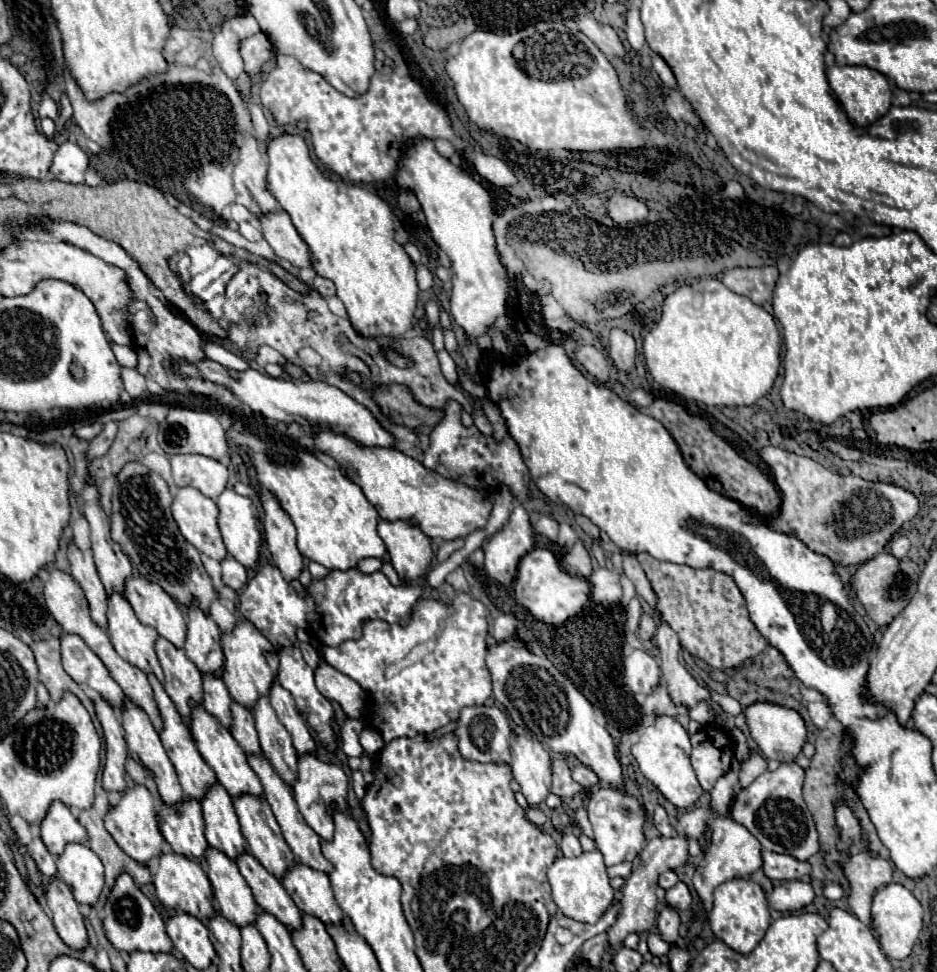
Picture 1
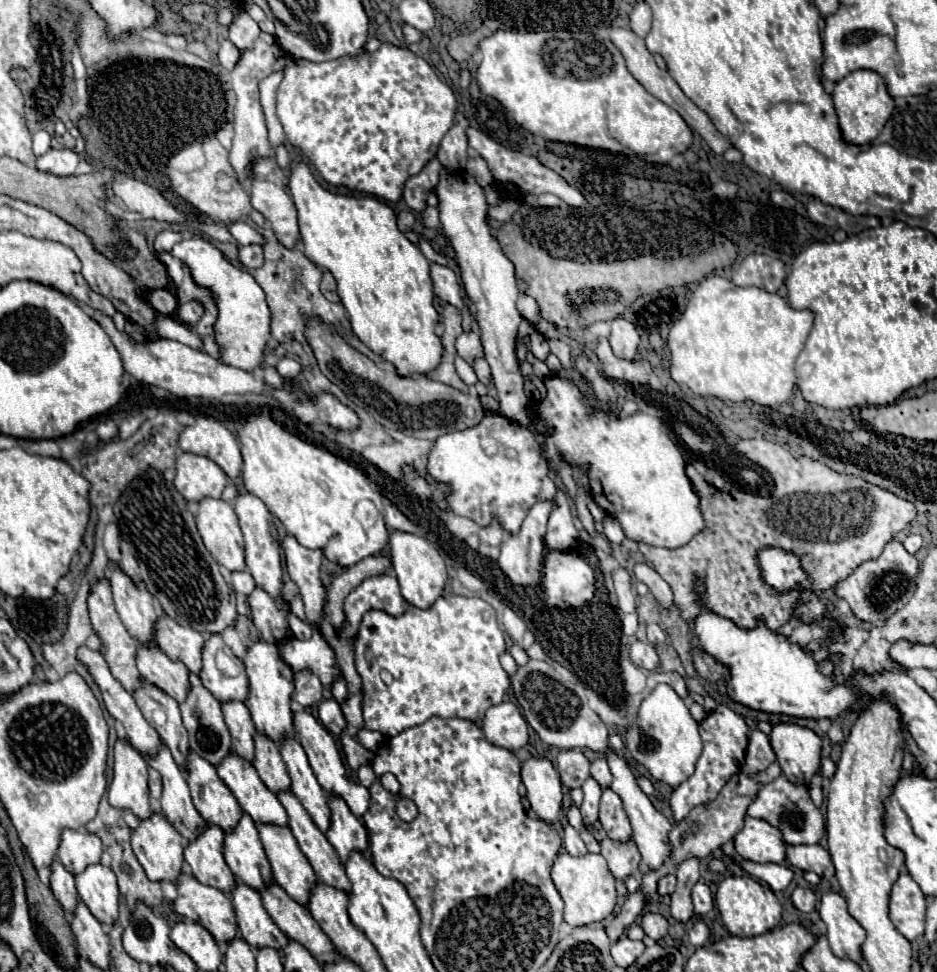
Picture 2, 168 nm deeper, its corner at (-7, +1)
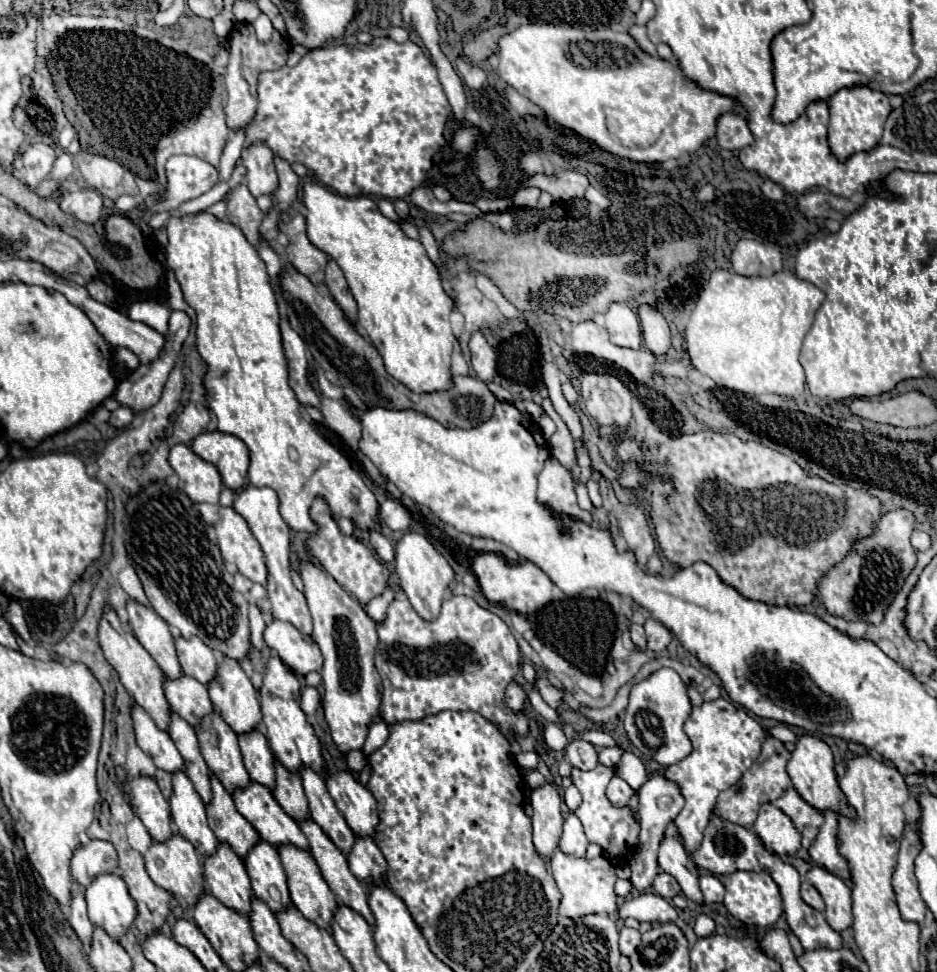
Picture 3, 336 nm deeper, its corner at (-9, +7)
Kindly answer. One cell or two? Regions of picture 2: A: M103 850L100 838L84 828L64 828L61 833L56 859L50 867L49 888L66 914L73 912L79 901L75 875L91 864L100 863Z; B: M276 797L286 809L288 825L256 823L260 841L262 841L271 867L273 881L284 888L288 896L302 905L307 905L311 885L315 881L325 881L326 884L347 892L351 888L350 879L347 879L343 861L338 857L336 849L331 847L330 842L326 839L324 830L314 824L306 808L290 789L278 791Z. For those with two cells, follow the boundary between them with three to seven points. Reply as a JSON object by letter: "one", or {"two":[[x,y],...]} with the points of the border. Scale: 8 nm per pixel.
{"A":{"two":[[56,857],[65,867],[74,875]]},"B":{"two":[[287,826],[302,853],[318,880]]}}

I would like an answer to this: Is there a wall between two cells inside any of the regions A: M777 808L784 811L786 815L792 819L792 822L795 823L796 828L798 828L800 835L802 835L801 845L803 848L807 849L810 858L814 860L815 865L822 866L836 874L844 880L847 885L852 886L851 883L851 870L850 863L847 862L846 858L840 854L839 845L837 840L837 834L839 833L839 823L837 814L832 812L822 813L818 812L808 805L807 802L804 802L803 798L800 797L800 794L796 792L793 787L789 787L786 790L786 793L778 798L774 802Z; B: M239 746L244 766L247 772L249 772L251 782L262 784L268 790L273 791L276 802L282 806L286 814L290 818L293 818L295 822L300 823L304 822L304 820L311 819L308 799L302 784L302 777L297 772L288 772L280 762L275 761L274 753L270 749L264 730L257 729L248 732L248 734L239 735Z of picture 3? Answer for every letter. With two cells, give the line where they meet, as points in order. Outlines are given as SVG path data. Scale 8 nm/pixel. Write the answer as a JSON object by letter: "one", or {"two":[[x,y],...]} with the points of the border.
{"A":{"two":[[823,815],[823,823],[818,830],[815,840],[808,849]]},"B":{"two":[[275,761],[275,785],[273,791]]}}

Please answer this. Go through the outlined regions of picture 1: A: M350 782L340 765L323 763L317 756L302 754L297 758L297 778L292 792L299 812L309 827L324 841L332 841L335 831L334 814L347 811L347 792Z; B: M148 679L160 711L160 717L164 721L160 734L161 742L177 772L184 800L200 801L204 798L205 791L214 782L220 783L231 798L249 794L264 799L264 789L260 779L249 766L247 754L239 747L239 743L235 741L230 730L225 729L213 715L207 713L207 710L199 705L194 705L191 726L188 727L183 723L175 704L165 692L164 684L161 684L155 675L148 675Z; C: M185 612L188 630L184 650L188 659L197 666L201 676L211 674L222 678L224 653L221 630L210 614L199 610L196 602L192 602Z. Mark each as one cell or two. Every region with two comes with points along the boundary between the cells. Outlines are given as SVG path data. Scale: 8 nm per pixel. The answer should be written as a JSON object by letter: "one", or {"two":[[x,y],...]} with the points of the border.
{"A":"one","B":{"two":[[189,727],[196,749],[214,773],[217,781]]},"C":"one"}

